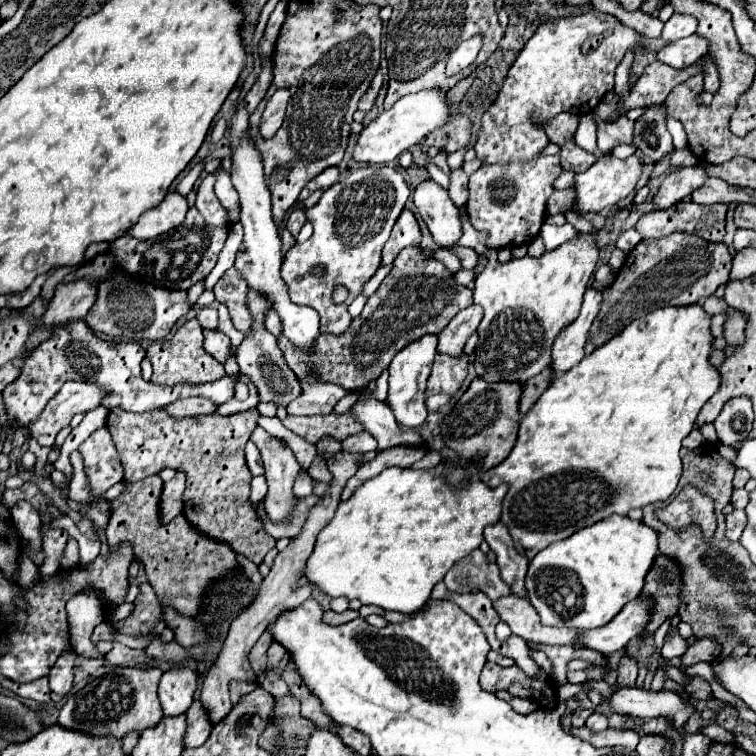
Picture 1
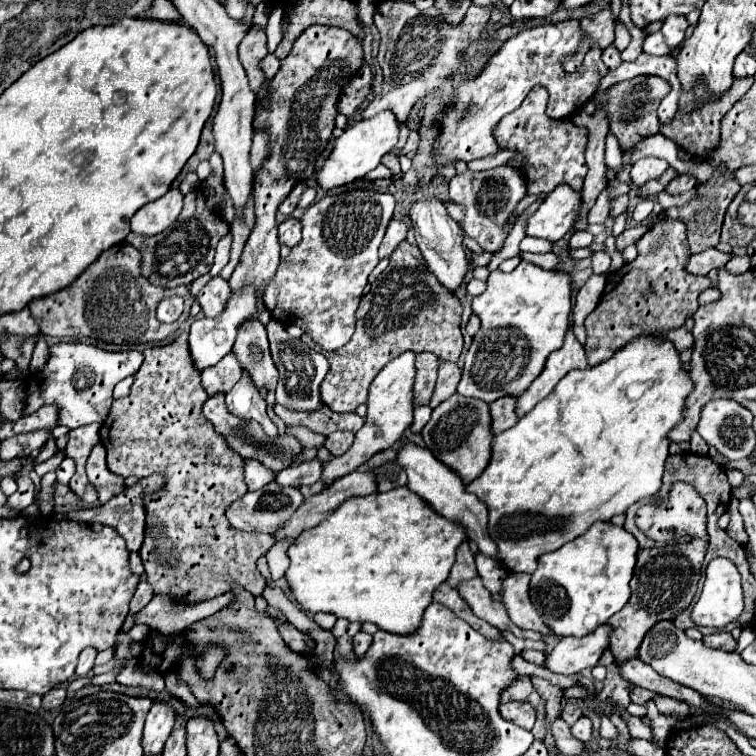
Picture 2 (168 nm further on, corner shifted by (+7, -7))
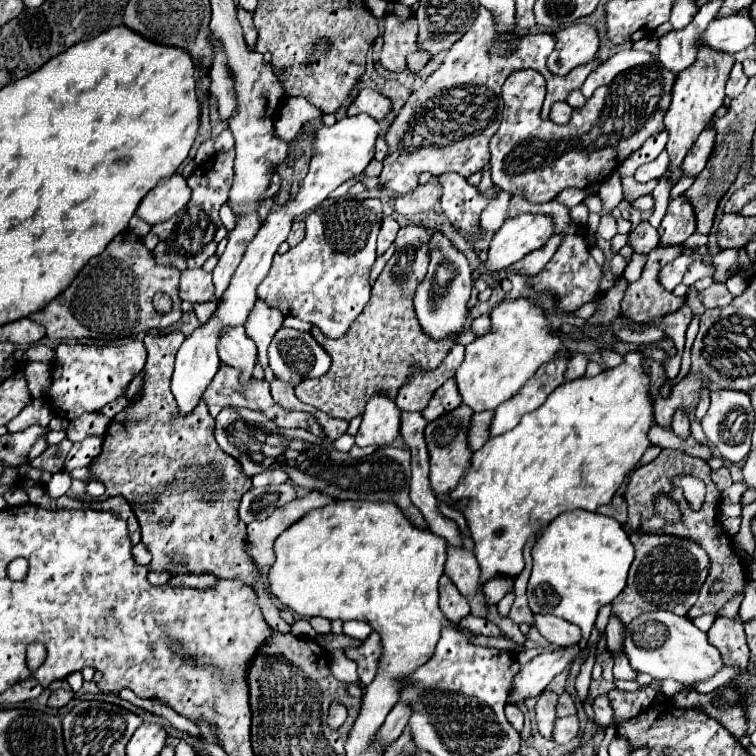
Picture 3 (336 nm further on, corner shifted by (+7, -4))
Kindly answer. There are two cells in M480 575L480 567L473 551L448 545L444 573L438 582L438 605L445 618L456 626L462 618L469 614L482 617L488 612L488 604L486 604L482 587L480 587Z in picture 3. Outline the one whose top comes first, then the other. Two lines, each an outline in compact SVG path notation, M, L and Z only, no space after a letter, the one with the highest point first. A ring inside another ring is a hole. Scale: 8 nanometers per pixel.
M448 545L444 573L469 603L470 614L478 617L486 615L488 604L480 587L481 572L474 552Z
M445 573L441 575L438 582L438 591L438 605L441 612L457 626L462 618L470 614L469 603Z

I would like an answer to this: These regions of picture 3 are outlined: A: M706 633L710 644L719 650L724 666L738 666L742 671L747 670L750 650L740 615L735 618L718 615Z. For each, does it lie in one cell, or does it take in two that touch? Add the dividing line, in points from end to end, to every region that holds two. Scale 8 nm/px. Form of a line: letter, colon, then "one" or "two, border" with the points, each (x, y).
A: one

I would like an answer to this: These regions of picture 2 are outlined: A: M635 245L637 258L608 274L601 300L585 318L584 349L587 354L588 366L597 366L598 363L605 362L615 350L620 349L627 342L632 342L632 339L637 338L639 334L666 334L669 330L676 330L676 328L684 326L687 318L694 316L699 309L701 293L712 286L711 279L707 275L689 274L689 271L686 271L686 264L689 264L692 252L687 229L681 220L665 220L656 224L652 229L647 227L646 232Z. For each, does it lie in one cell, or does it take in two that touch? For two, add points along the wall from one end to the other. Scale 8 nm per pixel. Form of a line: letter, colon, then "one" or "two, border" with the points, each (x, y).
A: one

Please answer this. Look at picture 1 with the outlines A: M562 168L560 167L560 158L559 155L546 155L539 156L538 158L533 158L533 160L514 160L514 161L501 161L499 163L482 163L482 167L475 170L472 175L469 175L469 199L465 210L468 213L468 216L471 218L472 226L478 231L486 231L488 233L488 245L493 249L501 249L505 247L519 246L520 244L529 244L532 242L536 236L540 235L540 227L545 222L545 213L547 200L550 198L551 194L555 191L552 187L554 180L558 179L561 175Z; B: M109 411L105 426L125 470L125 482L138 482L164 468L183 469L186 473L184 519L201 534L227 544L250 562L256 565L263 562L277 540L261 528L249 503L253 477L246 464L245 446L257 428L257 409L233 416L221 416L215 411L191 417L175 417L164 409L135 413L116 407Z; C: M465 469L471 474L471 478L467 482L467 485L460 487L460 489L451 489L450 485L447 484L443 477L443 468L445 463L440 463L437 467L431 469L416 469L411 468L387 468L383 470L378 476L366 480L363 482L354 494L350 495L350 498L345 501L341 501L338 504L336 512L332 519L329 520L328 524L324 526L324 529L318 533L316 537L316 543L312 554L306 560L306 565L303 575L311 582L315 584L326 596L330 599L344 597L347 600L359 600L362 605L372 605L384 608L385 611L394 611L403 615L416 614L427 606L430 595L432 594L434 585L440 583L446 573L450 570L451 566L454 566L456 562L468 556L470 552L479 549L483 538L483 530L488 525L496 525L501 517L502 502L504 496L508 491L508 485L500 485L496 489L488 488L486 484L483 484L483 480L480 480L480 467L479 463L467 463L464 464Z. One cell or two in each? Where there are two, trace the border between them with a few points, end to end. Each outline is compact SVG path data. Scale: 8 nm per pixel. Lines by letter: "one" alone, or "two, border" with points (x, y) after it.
A: one
B: one
C: one

